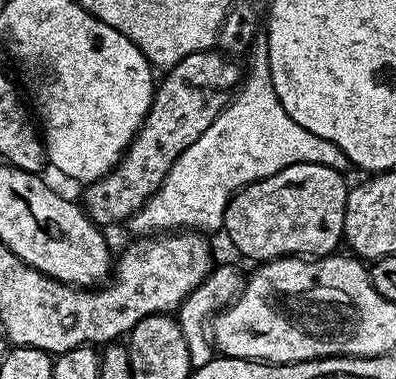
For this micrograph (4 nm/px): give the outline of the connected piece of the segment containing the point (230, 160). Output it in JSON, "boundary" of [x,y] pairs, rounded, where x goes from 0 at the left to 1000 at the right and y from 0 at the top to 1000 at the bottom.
{"boundary":[[[657,79],[636,111],[616,169],[616,208],[581,274],[424,449],[414,480],[369,525],[369,541],[338,562],[323,599],[348,628],[419,617],[432,607],[487,607],[513,617],[561,602],[561,567],[591,509],[621,485],[677,470],[727,438],[795,433],[874,449],[884,420],[828,364],[768,343],[717,290],[687,227],[677,153],[677,100]]]}

